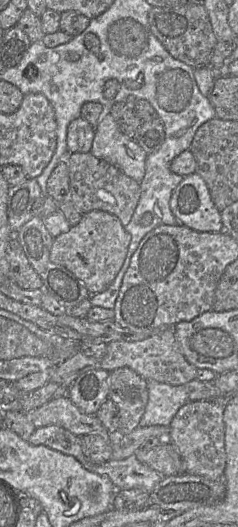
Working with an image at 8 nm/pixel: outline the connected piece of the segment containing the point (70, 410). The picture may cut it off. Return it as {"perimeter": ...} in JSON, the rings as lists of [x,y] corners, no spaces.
{"perimeter":[[[67,394],[45,403],[27,413],[27,416],[36,429],[54,425],[79,437],[89,434],[112,436],[96,415],[83,413],[72,403]]]}

